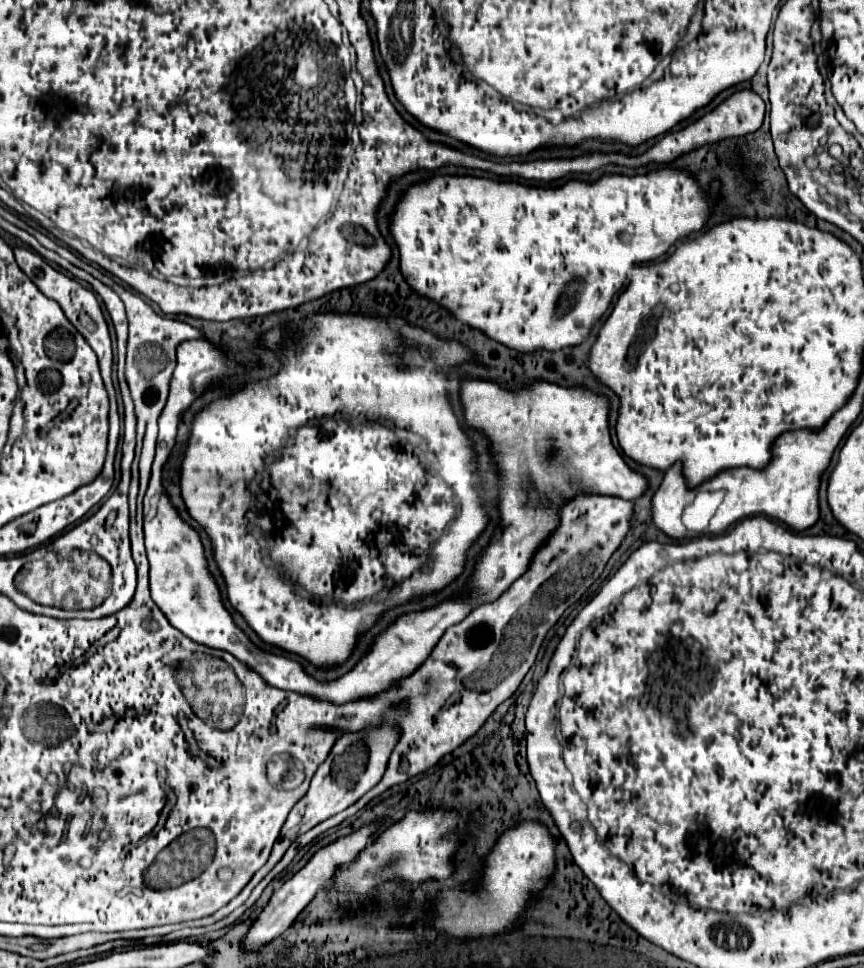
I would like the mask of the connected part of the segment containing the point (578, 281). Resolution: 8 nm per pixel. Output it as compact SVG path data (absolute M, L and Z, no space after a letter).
M654 170L648 176L604 176L596 184L586 184L578 180L566 182L562 188L534 188L534 186L522 186L516 182L498 182L488 178L476 178L476 176L434 176L432 180L424 184L412 186L402 200L398 202L396 214L392 216L392 236L400 250L400 270L408 284L422 296L438 302L440 306L448 308L458 320L464 324L482 330L492 340L506 344L510 348L518 348L522 352L530 352L534 348L546 348L546 350L558 350L564 346L580 344L596 318L600 318L608 306L612 296L624 286L628 278L630 264L644 264L660 258L678 238L684 238L692 232L698 232L706 220L710 210L706 208L706 200L702 200L698 192L698 184L686 176L682 170Z

